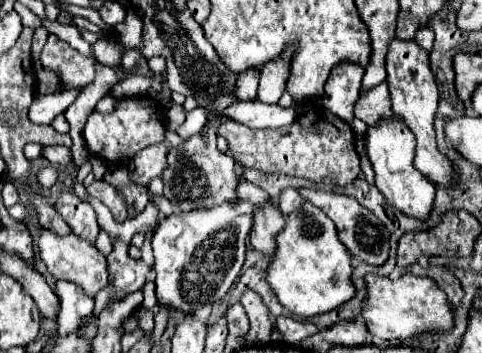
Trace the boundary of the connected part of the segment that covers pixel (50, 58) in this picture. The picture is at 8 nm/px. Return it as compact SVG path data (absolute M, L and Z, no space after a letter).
M49 35L40 61L43 67L51 67L53 71L59 71L63 90L83 89L93 82L95 76L93 57L85 57L77 53L69 43L61 41L55 35Z

